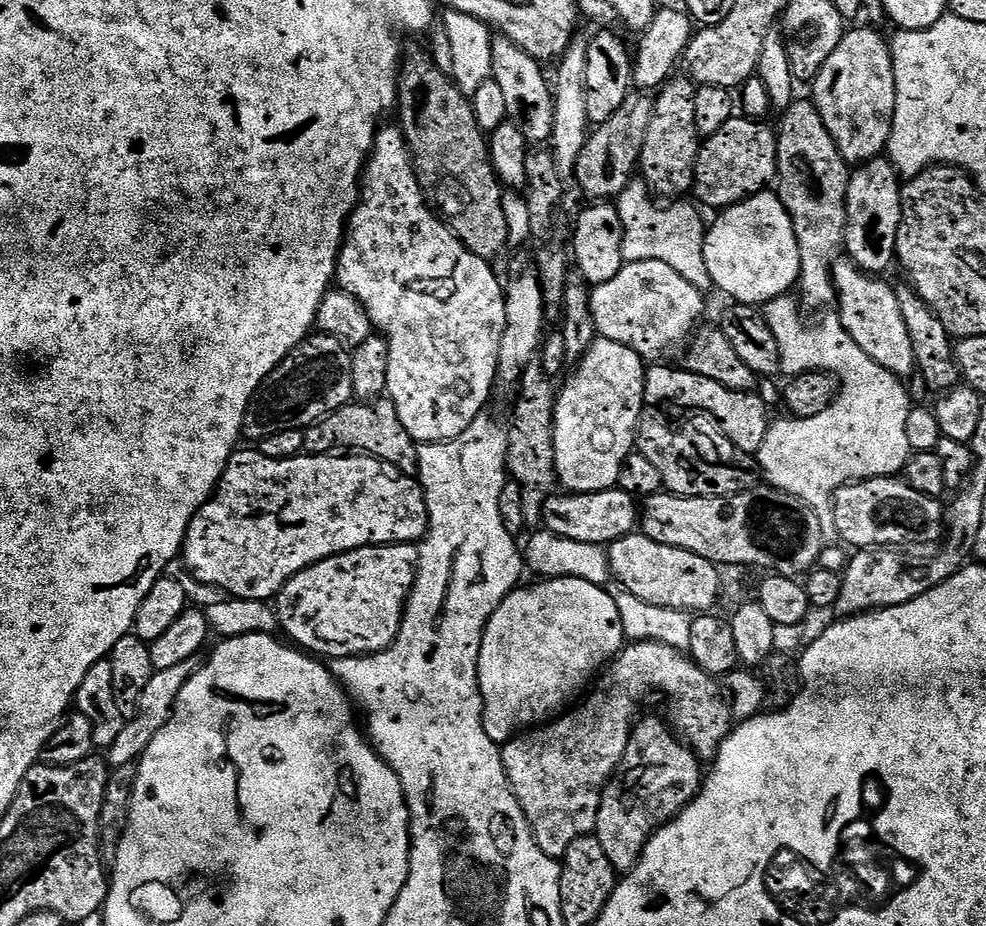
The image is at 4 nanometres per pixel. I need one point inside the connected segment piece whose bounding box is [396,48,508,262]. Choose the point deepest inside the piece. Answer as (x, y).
(449, 151)

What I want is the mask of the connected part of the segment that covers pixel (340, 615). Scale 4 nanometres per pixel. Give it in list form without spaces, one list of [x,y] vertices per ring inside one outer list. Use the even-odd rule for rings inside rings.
[[[415,543],[373,544],[371,548],[356,548],[352,552],[319,560],[294,574],[294,578],[286,581],[276,593],[274,607],[279,631],[284,631],[283,635],[295,647],[329,661],[385,652],[398,638],[400,623],[404,620],[404,605],[416,585],[416,567],[419,564],[420,549]]]

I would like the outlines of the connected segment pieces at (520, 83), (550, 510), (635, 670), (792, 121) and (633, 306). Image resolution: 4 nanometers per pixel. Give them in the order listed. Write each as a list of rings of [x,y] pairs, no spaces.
[[[497,35],[490,45],[490,80],[496,83],[500,91],[500,100],[504,103],[507,119],[522,132],[529,145],[544,146],[551,141],[554,130],[554,95],[550,80],[544,77],[541,61],[514,42],[508,36]]]
[[[607,488],[601,492],[568,492],[560,495],[564,496],[553,494],[548,497],[544,504],[542,524],[545,529],[562,538],[607,546],[618,538],[631,536],[637,531],[637,497],[626,494],[621,488]]]
[[[658,640],[629,643],[620,655],[603,669],[594,687],[575,707],[547,724],[521,732],[501,747],[500,757],[506,770],[506,778],[510,782],[518,806],[522,806],[522,814],[542,854],[562,858],[566,850],[570,850],[570,846],[578,842],[578,838],[595,833],[598,806],[602,802],[604,788],[608,784],[608,779],[616,773],[616,767],[622,762],[622,754],[641,715],[640,703],[655,692],[665,692],[672,699],[670,724],[676,735],[702,762],[715,760],[722,742],[731,734],[734,727],[732,706],[728,702],[721,681],[709,672],[703,672],[683,651],[661,644]]]
[[[797,98],[779,117],[780,128],[775,129],[778,146],[778,195],[782,206],[789,212],[793,220],[794,235],[798,242],[801,272],[798,283],[801,305],[809,304],[812,308],[824,308],[836,304],[836,287],[832,285],[832,267],[844,248],[844,231],[846,230],[847,186],[850,166],[842,158],[838,146],[834,142],[830,130],[826,130],[826,122],[822,122],[822,114],[818,114],[816,105],[808,98]]]
[[[627,262],[622,270],[618,270],[618,274],[614,274],[614,278],[610,278],[610,282],[602,282],[592,288],[590,314],[594,316],[594,326],[603,339],[618,342],[622,346],[630,346],[630,350],[634,350],[641,358],[649,358],[648,356],[660,356],[663,352],[678,347],[680,343],[683,345],[697,331],[698,325],[701,323],[699,320],[704,316],[704,296],[705,293],[701,289],[695,288],[690,282],[686,282],[686,278],[682,278],[682,274],[678,274],[678,270],[666,266],[666,262]]]

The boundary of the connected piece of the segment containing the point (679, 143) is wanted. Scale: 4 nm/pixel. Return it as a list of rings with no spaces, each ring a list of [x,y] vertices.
[[[680,74],[655,93],[650,126],[646,126],[646,142],[642,142],[638,172],[647,184],[649,192],[657,197],[684,198],[691,193],[696,159],[702,143],[698,126],[694,126],[696,90],[697,85],[693,84],[687,75]]]

